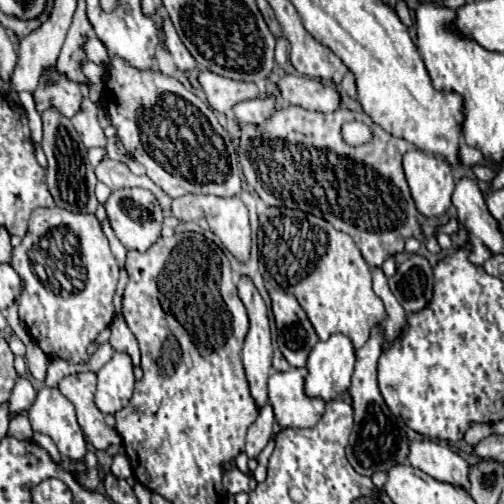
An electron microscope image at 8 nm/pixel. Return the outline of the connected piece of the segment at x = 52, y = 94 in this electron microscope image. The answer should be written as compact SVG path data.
M46 69L40 75L40 85L34 91L34 103L36 111L44 113L48 107L56 107L64 117L74 117L74 113L80 109L80 89L74 81L68 81L62 73L56 69Z

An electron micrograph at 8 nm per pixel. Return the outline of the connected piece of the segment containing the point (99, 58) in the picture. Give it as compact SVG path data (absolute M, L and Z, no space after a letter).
M94 33L88 35L88 39L84 43L84 53L86 53L88 61L94 61L97 65L105 66L110 61L104 43Z

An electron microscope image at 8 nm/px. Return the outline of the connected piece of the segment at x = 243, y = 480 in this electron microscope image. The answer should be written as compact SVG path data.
M236 467L224 471L224 489L228 495L236 495L240 491L248 491L248 477L240 473Z

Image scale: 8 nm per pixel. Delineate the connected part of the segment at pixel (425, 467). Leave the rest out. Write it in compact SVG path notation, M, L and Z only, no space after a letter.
M410 441L408 461L422 473L432 475L438 481L454 483L462 487L468 485L468 463L452 449L436 441Z

